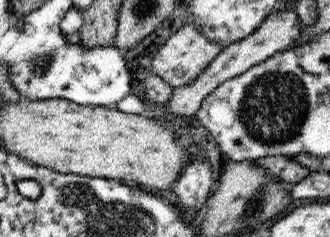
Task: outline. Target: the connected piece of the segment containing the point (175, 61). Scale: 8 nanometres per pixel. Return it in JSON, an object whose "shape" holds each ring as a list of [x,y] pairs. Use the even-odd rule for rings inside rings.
{"shape":[[[190,22],[188,26],[184,26],[164,42],[164,46],[151,60],[152,72],[162,77],[172,88],[178,88],[195,79],[222,50],[222,46],[208,42],[204,36],[201,36],[198,27]]]}

